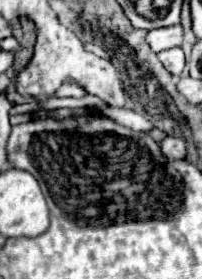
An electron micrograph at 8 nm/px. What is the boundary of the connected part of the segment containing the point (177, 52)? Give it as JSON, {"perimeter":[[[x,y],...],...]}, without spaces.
{"perimeter":[[[181,48],[163,50],[163,52],[159,52],[157,56],[159,56],[161,64],[163,64],[175,78],[183,72],[183,68],[185,68],[185,56],[183,56],[183,50],[181,50]]]}

